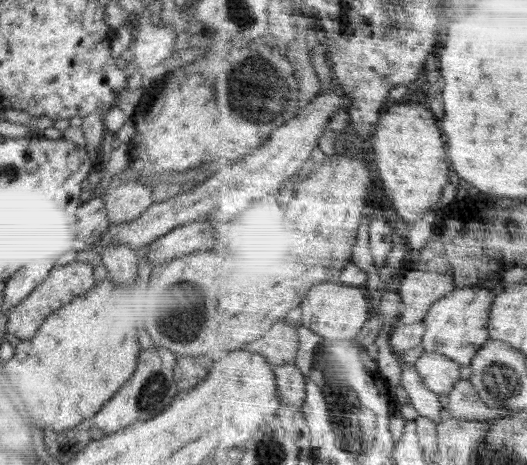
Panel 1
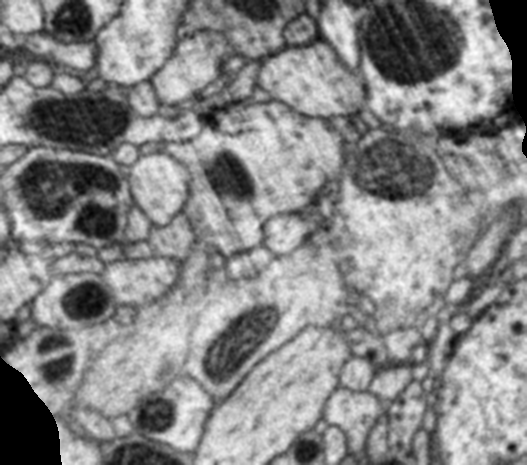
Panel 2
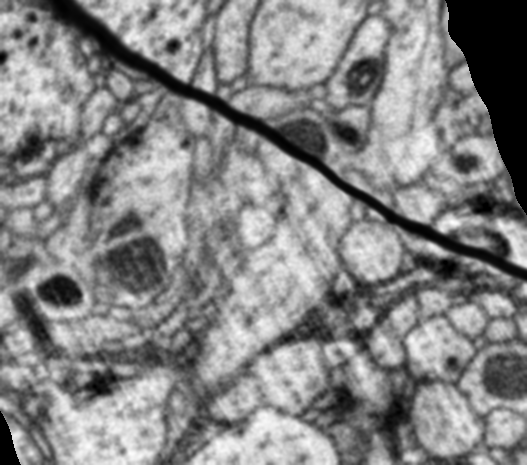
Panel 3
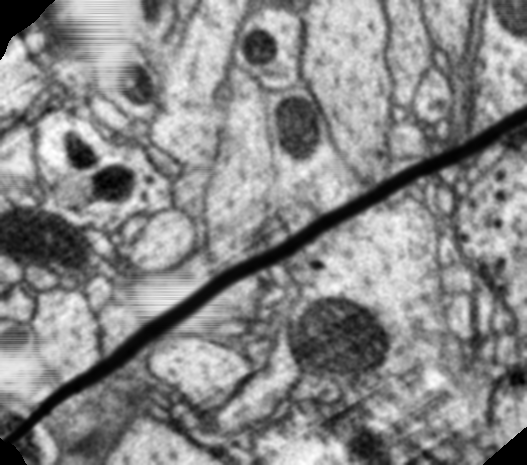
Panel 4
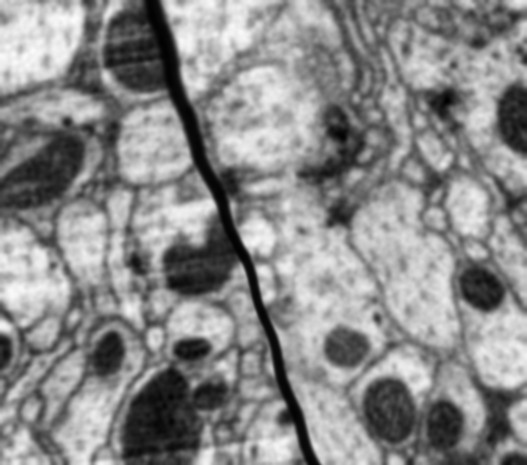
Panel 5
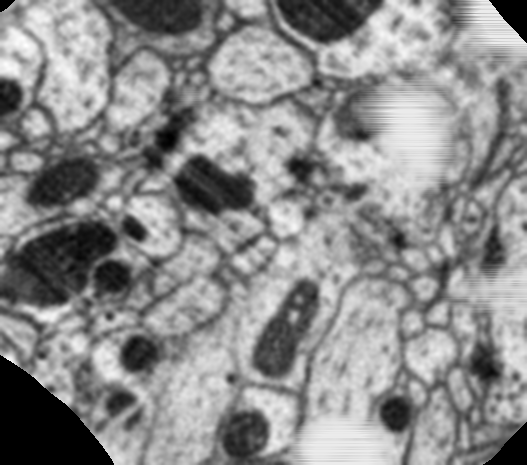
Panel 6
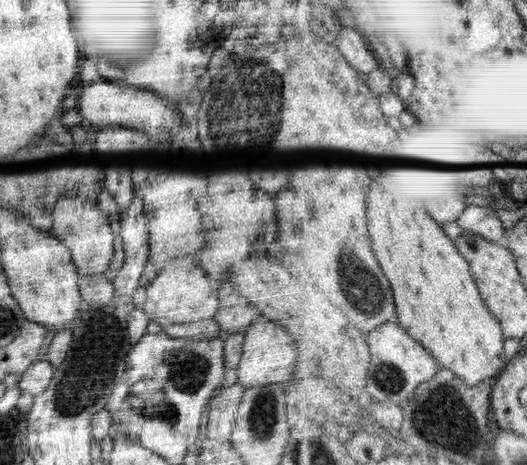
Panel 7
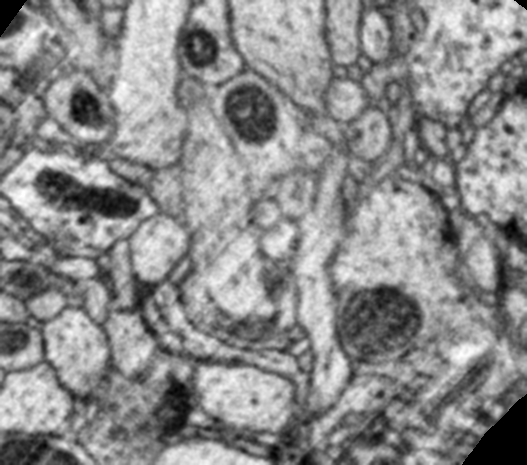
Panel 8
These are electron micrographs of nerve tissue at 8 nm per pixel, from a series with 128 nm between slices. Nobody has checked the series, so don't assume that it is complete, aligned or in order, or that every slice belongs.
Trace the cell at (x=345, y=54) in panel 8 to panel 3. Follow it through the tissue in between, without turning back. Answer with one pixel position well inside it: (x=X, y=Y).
(x=230, y=49)

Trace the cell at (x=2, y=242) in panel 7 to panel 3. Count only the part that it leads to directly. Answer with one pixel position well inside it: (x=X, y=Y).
(x=435, y=352)

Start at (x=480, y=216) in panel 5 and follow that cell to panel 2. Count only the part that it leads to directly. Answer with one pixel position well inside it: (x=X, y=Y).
(x=355, y=412)

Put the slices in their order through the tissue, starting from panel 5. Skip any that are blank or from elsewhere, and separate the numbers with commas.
5, 6, 2, 7, 4, 8, 1, 3

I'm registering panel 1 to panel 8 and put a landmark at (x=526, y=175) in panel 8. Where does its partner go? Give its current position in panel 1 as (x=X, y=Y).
(x=63, y=53)

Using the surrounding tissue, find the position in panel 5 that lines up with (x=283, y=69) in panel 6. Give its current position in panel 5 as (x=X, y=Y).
(x=177, y=127)

